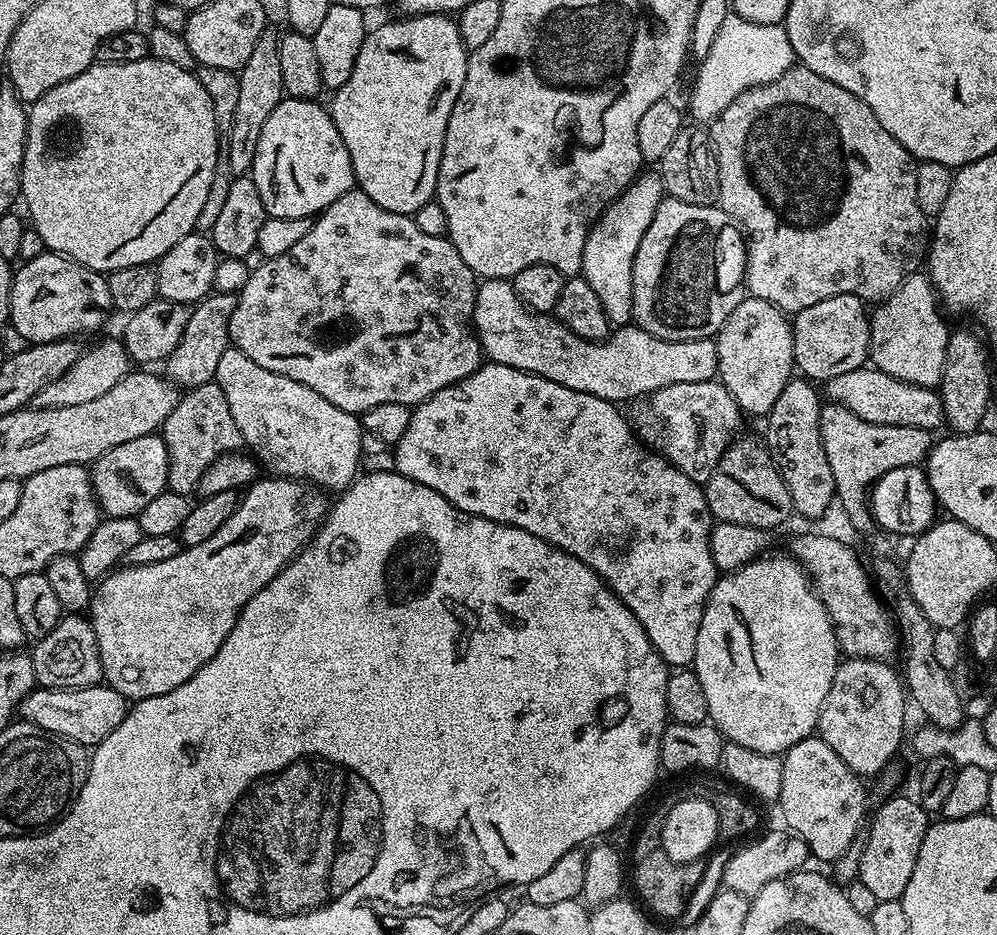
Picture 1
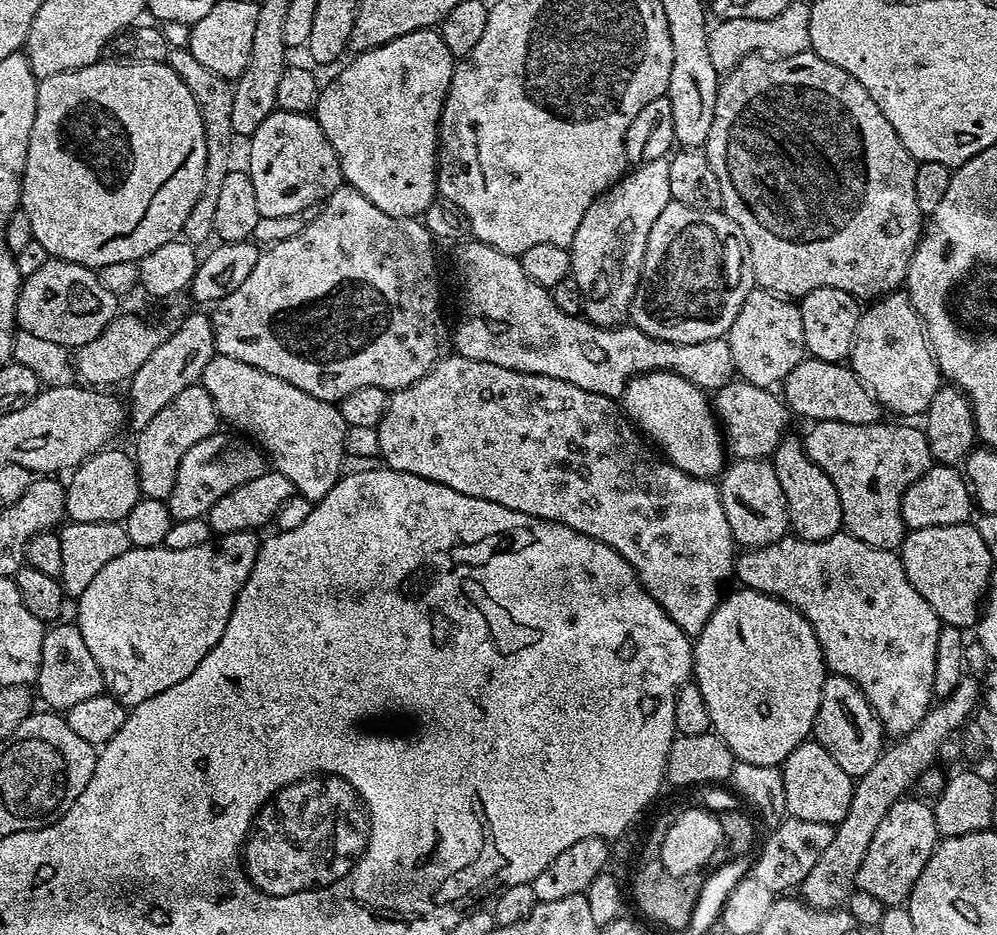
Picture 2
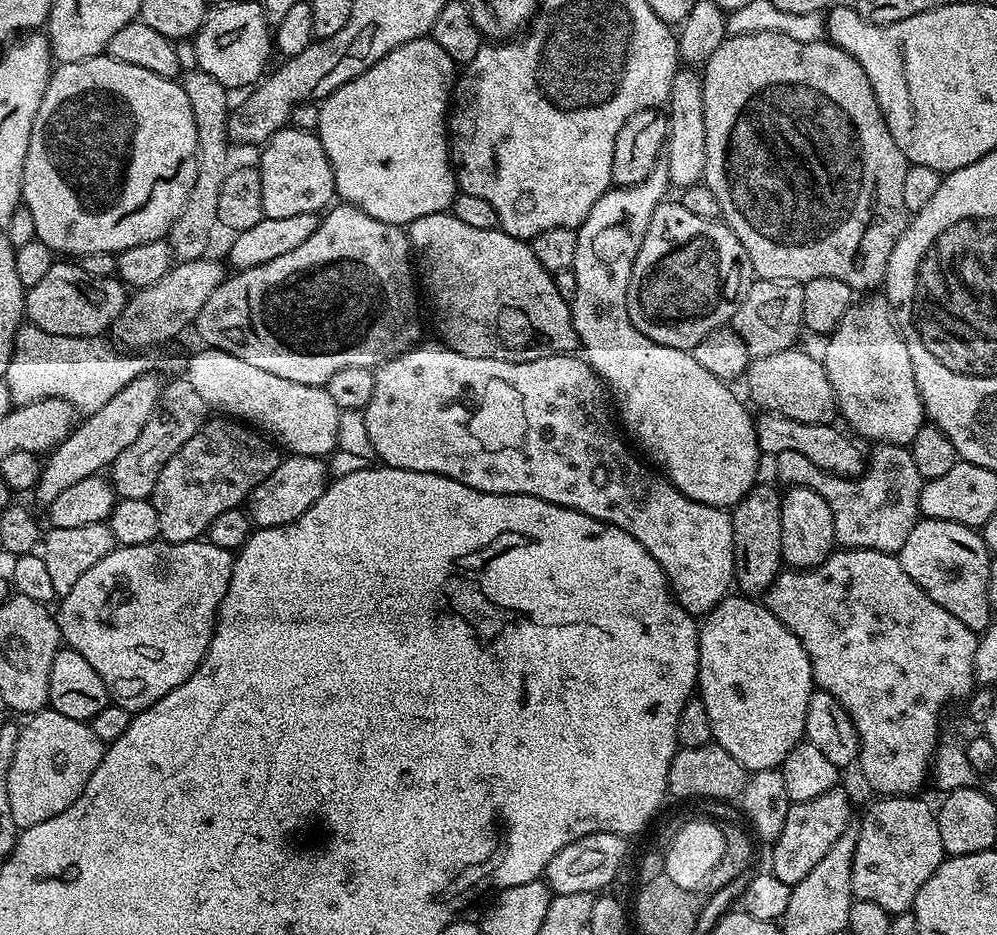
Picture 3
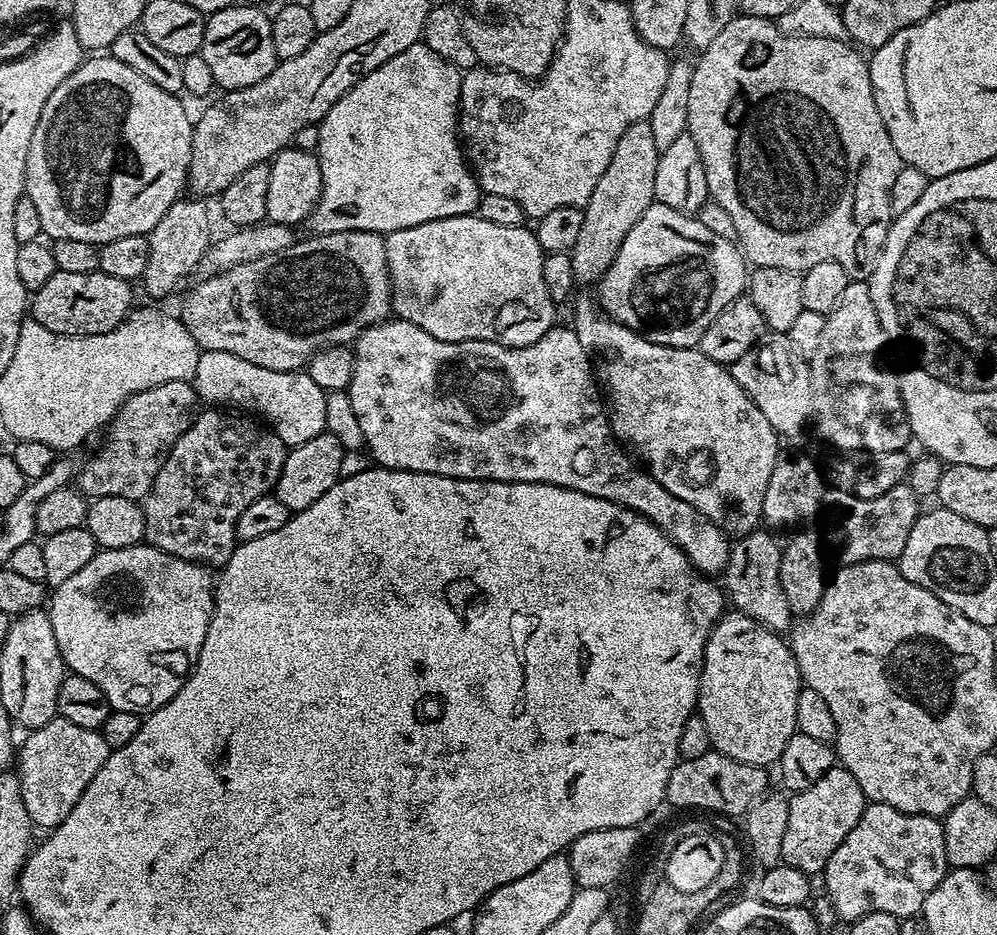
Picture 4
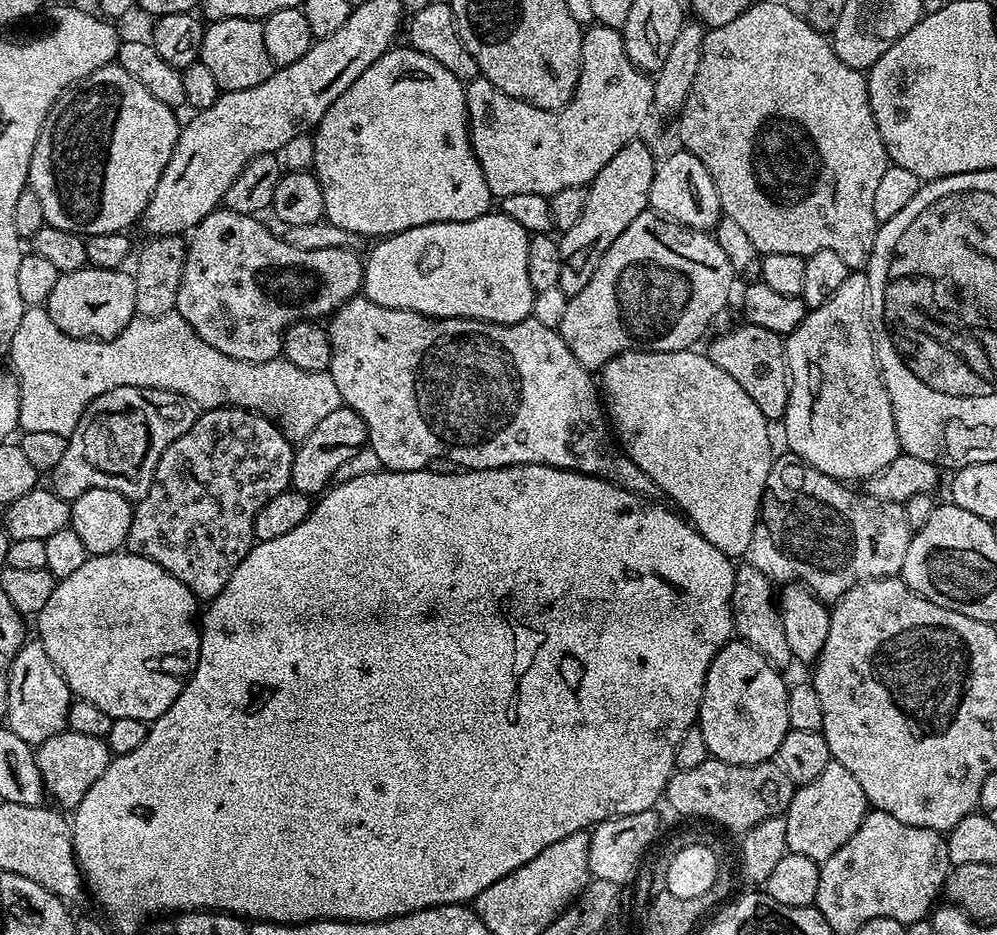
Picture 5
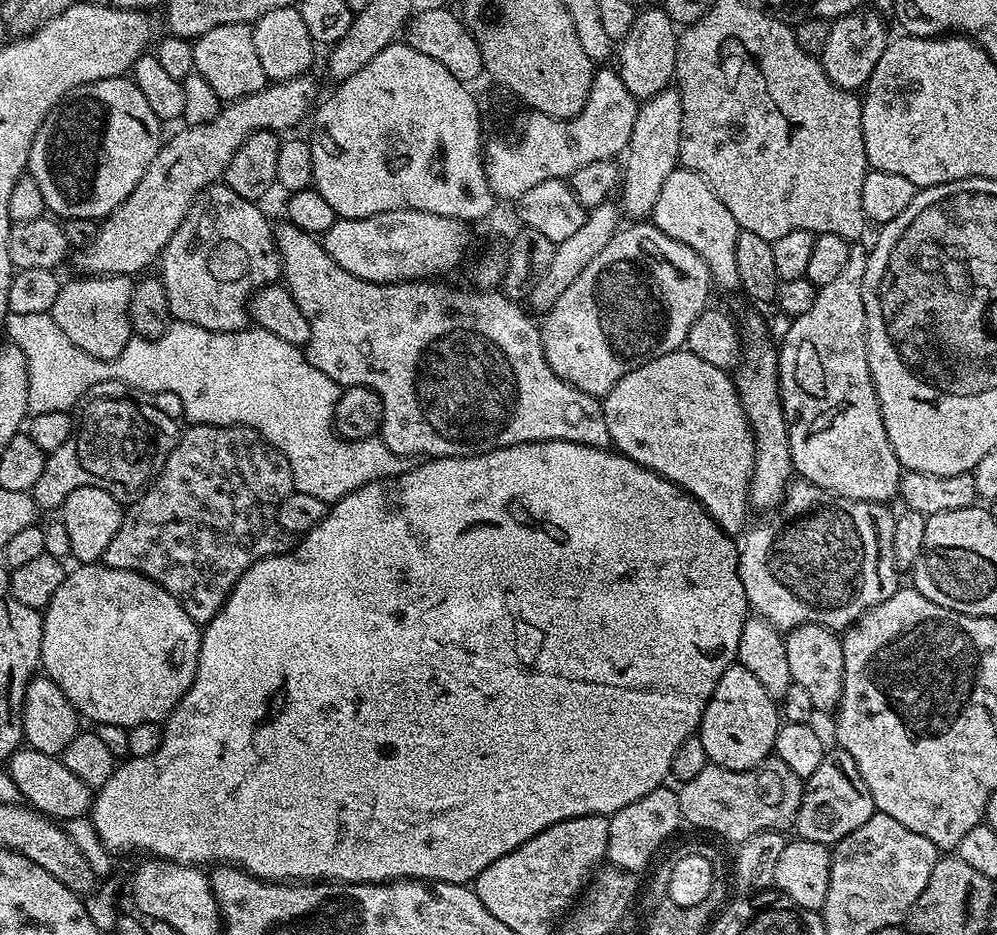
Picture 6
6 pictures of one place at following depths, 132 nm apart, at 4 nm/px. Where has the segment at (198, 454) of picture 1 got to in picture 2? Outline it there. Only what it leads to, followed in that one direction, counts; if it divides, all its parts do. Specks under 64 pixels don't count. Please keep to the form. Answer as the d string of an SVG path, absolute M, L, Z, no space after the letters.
M202 385L186 386L182 394L170 398L170 402L166 402L166 406L162 406L162 410L158 410L158 414L154 414L154 418L150 418L147 426L139 429L137 435L140 437L136 440L134 459L141 497L167 501L170 490L174 490L174 478L178 478L178 462L182 462L182 454L217 430L218 413L210 394L206 394Z

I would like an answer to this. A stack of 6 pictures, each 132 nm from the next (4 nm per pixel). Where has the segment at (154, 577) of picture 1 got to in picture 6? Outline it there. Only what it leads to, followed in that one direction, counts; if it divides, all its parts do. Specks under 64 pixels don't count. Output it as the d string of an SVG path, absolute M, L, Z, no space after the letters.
M103 562L85 564L77 567L77 569L77 572L69 571L65 575L62 586L58 586L58 594L54 594L54 598L50 598L48 607L43 609L42 612L44 629L42 630L40 662L43 675L50 677L58 686L58 690L62 690L62 694L66 694L66 698L75 706L77 713L85 721L92 720L93 725L113 724L129 729L138 726L142 722L160 724L167 720L168 715L176 709L176 704L184 697L186 690L192 684L192 679L196 677L196 663L200 661L201 625L193 622L190 614L186 614L186 610L182 610L179 600L175 600L166 589L158 586L153 580L142 574L130 570L107 568Z

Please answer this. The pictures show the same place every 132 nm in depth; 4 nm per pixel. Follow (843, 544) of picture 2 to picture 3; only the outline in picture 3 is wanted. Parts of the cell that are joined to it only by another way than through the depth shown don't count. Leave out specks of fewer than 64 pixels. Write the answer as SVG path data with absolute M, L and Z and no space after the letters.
M841 547L833 551L832 555L826 558L816 568L805 568L803 570L782 570L776 576L776 581L763 593L762 602L802 642L806 654L810 658L812 667L812 678L815 687L821 692L828 692L850 714L850 718L856 727L856 733L860 739L860 754L858 757L858 769L864 775L864 780L881 797L885 796L911 796L919 793L924 780L929 779L932 767L932 757L936 754L936 745L942 735L940 728L940 715L944 707L951 700L963 701L974 688L974 654L978 643L977 633L971 632L950 610L942 610L938 602L934 602L911 578L902 570L899 559L893 553L879 552L873 548L846 548Z

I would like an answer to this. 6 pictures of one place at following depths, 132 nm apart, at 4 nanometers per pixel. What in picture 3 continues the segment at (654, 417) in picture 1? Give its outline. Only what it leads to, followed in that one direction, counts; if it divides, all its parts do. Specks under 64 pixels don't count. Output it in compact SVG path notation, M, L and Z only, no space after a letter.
M761 411L759 415L755 417L756 441L761 453L768 455L769 452L769 457L775 458L778 454L782 454L782 450L794 450L810 458L810 462L814 462L816 466L830 474L854 477L865 472L866 448L865 452L863 448L865 445L849 435L847 431L839 432L835 423L794 422L794 418L786 418L782 414L766 411Z

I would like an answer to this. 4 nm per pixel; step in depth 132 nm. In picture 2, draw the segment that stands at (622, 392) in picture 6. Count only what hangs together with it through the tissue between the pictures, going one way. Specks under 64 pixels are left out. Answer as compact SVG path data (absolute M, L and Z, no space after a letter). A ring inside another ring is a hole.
M662 159L633 167L631 171L620 177L620 181L615 186L606 189L593 202L590 210L586 210L582 223L578 225L578 234L574 234L570 245L571 275L578 282L578 290L582 290L584 303L582 315L585 320L597 324L599 328L614 328L623 325L629 319L632 299L638 290L638 282L642 274L650 230L654 222L658 222L658 214L666 210L671 200L673 199L670 194L670 166L667 159ZM644 372L633 376L626 386L622 408L629 421L671 464L678 466L678 470L699 480L716 478L723 473L726 437L704 389L673 372Z

